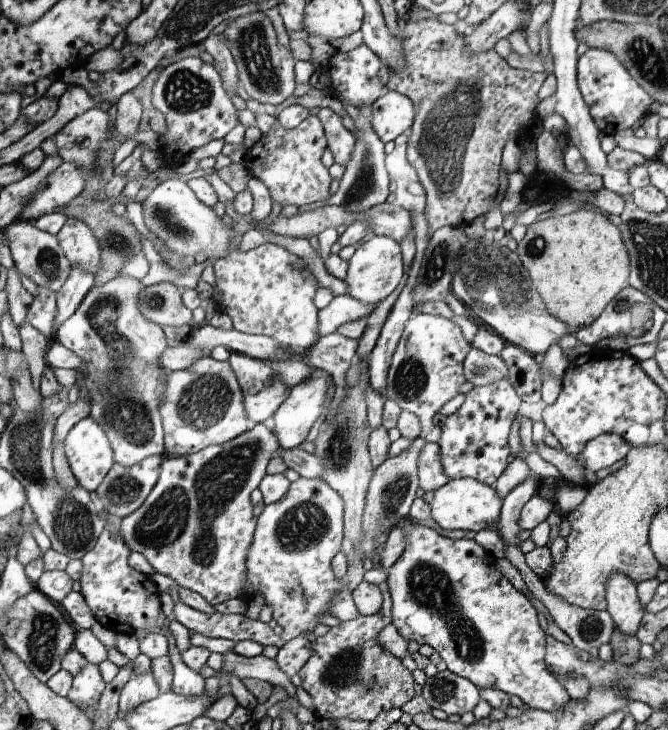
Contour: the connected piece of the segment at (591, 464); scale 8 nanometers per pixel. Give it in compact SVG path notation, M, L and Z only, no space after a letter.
M610 433L600 435L594 440L590 440L586 444L586 448L582 450L582 458L584 458L585 470L606 470L612 464L620 462L630 452L631 446L618 436L618 434Z

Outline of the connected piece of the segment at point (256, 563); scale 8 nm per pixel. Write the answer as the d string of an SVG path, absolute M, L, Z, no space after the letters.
M300 477L289 488L288 494L277 503L264 505L254 535L253 546L248 554L248 583L245 588L246 603L253 600L257 591L264 599L264 605L272 609L272 618L283 628L281 634L289 641L298 636L308 637L317 625L323 624L322 617L330 616L334 599L341 594L342 584L333 568L333 559L341 551L345 538L345 498L325 480Z

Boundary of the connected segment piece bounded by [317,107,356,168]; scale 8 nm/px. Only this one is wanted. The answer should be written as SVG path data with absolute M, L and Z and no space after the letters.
M320 107L317 116L322 123L327 140L327 147L334 156L334 162L346 168L352 150L354 150L356 139L352 136L352 133L344 127L344 124L342 124L341 116L338 116L331 108Z

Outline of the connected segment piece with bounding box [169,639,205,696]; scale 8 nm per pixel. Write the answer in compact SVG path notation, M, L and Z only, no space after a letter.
M172 639L170 641L169 659L173 670L172 691L184 694L184 696L200 696L205 690L205 678L184 664L182 654Z

